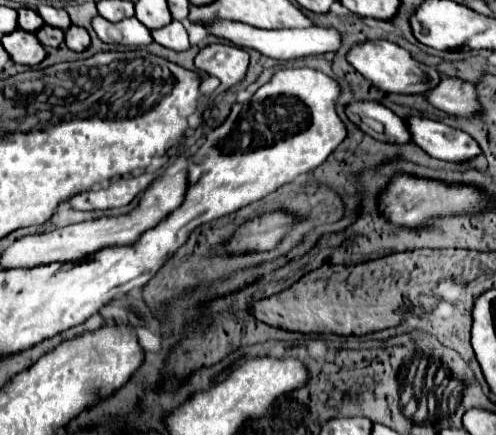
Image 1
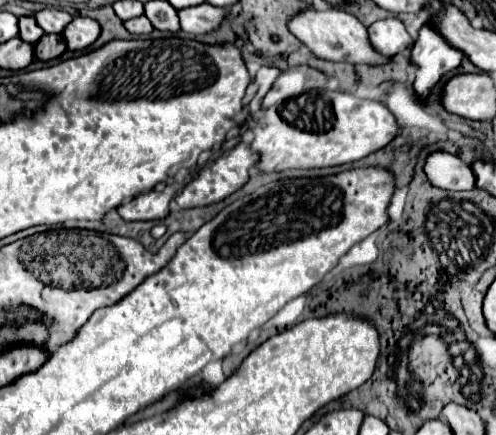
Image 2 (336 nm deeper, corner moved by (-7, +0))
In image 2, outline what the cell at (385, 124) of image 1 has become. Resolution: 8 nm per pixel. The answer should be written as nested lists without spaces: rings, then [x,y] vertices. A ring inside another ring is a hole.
[[[447,152],[431,154],[425,164],[425,174],[429,182],[437,188],[445,188],[445,190],[475,188],[475,174],[471,172],[471,166],[465,164],[461,158]]]

